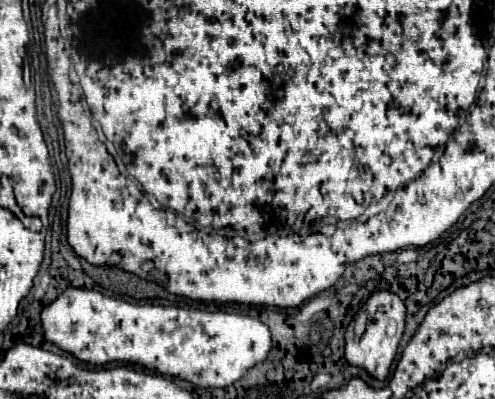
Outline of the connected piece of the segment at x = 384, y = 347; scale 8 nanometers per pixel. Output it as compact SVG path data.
M379 290L379 292L373 292L369 296L369 300L363 306L363 310L367 314L367 330L365 330L365 334L359 340L355 340L355 332L353 332L355 324L347 326L347 330L345 330L345 358L347 358L349 364L361 366L371 376L383 380L389 374L389 368L391 368L391 362L395 358L399 340L401 340L403 330L405 330L407 308L405 308L403 300L397 294L387 292L387 290Z

